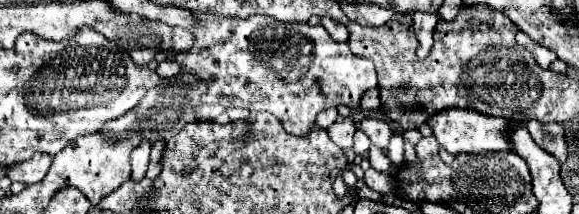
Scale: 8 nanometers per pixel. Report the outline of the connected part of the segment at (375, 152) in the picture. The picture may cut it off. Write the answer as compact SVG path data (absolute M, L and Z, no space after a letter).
M376 145L370 146L369 162L372 168L382 173L388 173L392 165L390 159Z

